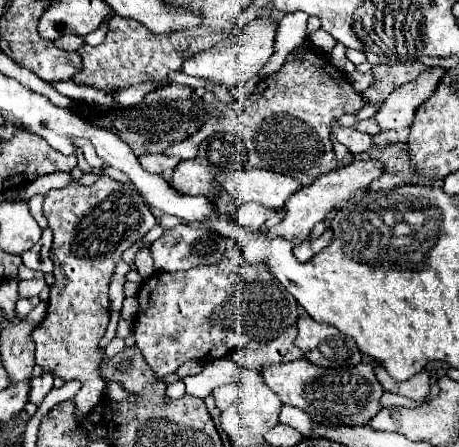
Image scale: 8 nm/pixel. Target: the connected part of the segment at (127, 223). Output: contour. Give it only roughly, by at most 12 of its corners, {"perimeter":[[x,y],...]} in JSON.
{"perimeter":[[128,184],[50,190],[54,286],[36,364],[104,396],[98,342],[122,252],[156,224]]}

